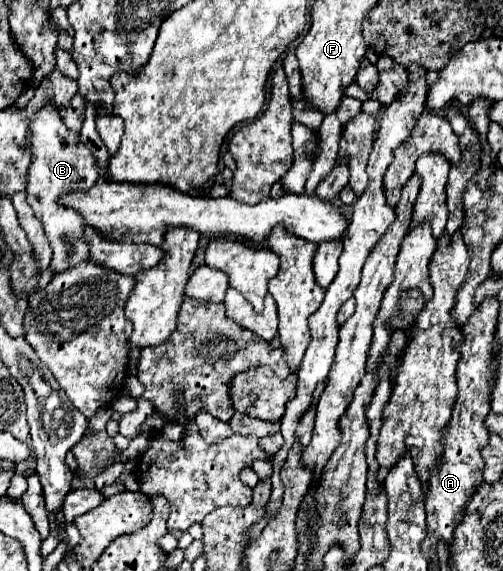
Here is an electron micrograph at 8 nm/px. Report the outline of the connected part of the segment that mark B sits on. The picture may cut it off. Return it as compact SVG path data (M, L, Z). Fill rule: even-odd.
M50 104L36 112L26 142L32 150L32 166L28 170L26 184L27 202L34 210L34 216L42 223L46 238L50 240L50 246L54 250L50 270L54 274L60 274L88 260L88 242L80 238L86 227L83 218L74 209L60 206L58 198L68 192L88 190L90 186L94 186L100 174L96 170L96 160L92 152L78 140L78 134L70 132L60 122L58 110ZM68 242L72 242L72 250L68 250Z

